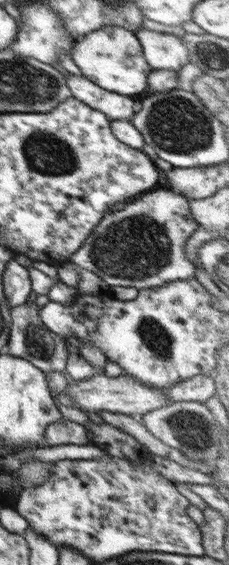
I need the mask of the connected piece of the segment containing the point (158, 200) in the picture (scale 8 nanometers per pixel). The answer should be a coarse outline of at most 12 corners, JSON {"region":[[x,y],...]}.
{"region":[[155,190],[71,255],[109,287],[194,278],[190,201]]}

